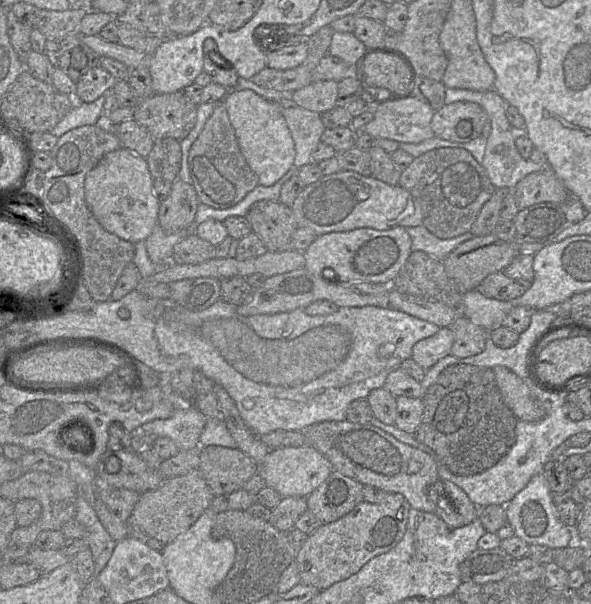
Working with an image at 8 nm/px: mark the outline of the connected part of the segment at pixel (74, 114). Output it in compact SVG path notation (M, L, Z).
M102 95L91 103L76 102L75 100L75 105L50 132L59 138L76 127L95 124L104 113L103 105L105 99L106 96Z

